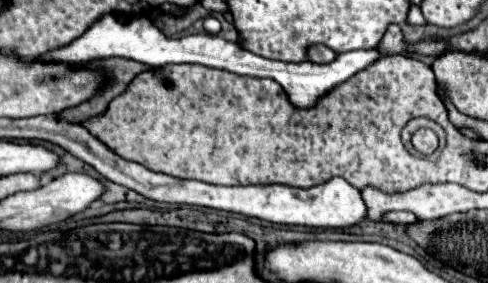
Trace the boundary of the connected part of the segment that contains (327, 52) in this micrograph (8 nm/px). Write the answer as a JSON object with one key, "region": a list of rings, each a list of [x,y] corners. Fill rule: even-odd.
{"region":[[[316,44],[316,46],[310,46],[310,48],[308,48],[308,62],[326,64],[326,62],[332,62],[334,58],[336,58],[336,52],[330,50],[328,46]]]}

